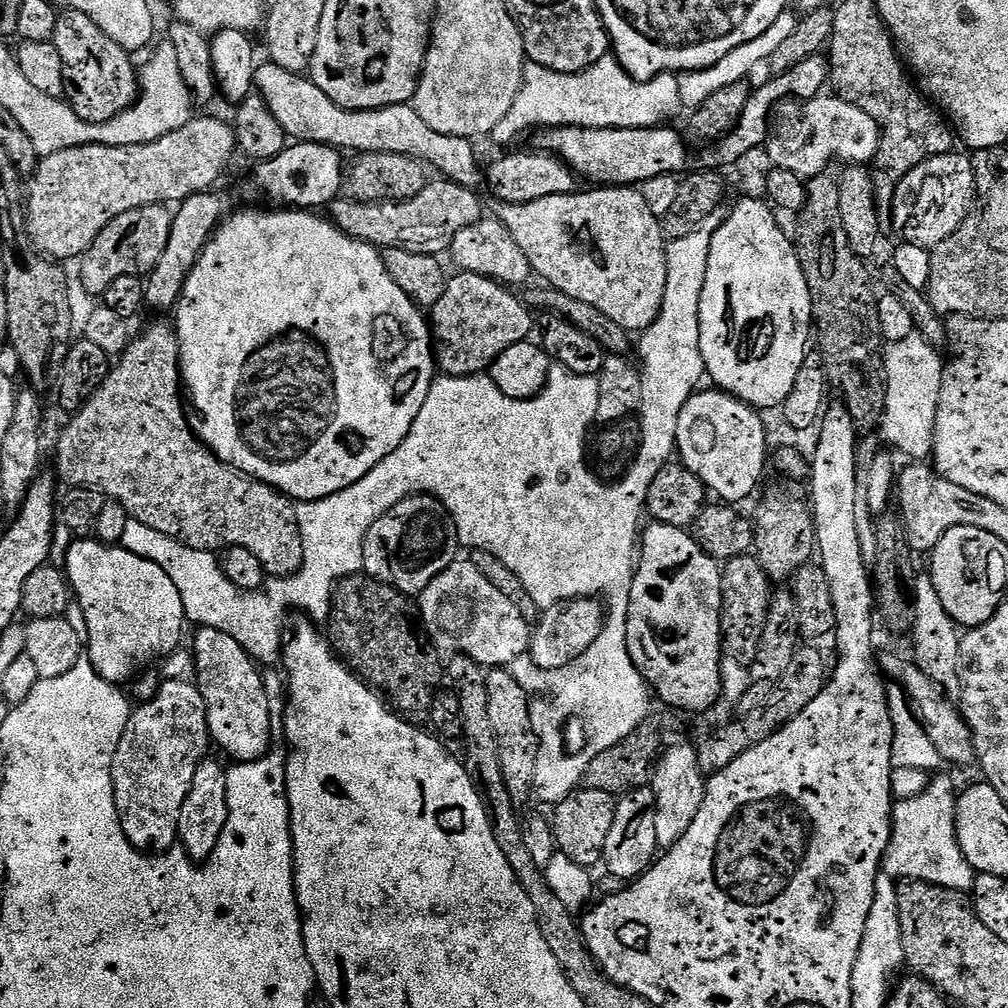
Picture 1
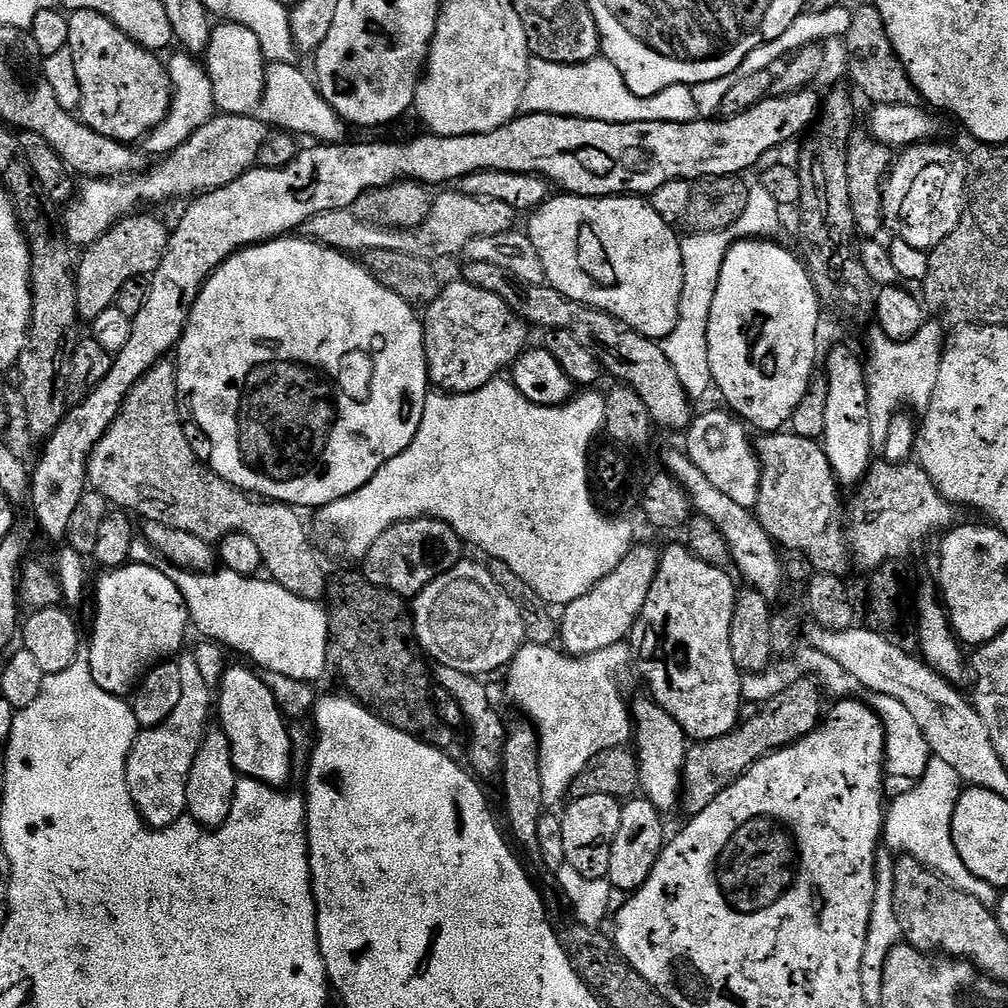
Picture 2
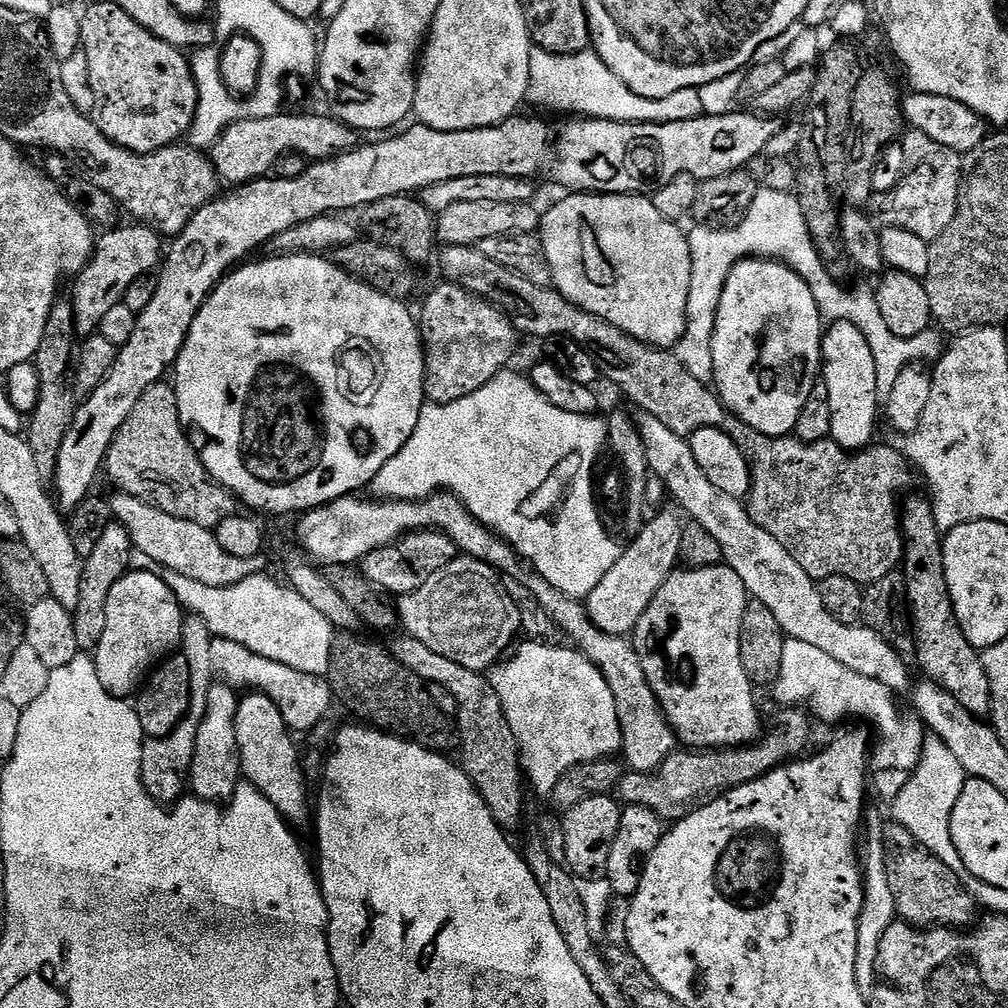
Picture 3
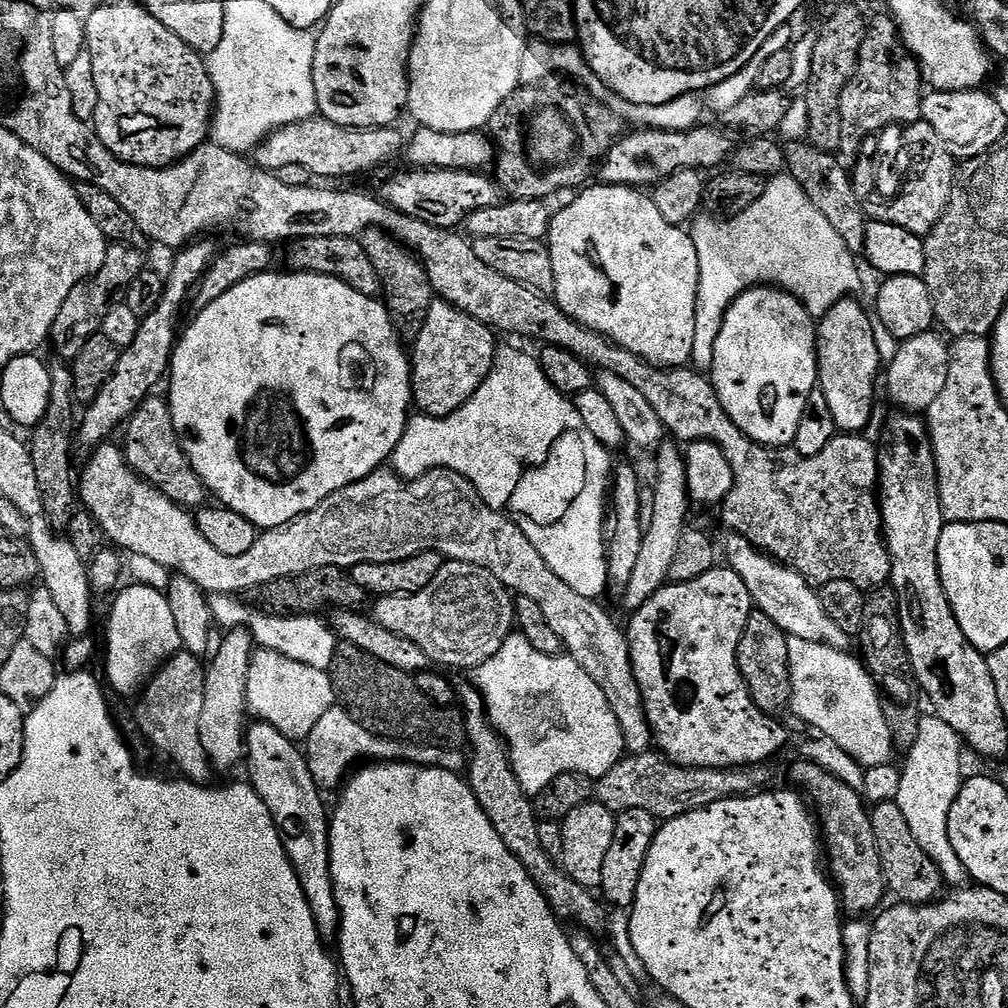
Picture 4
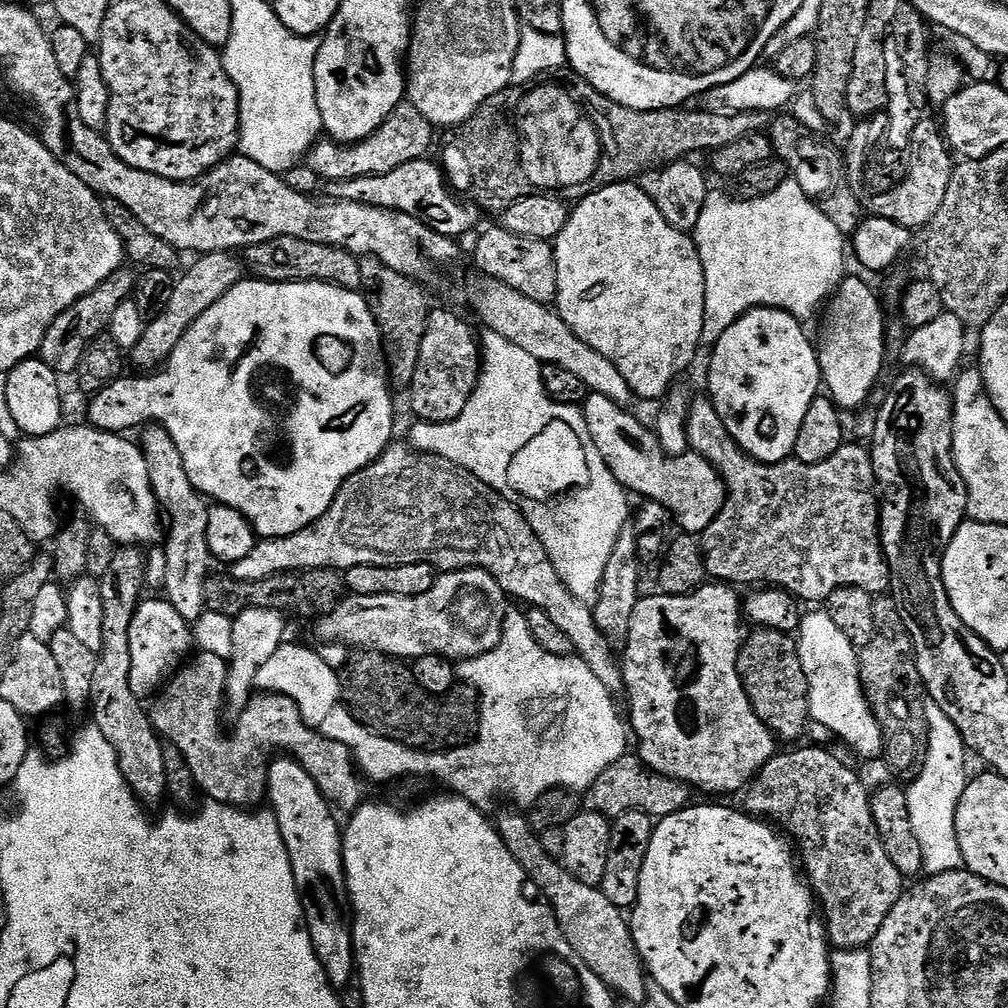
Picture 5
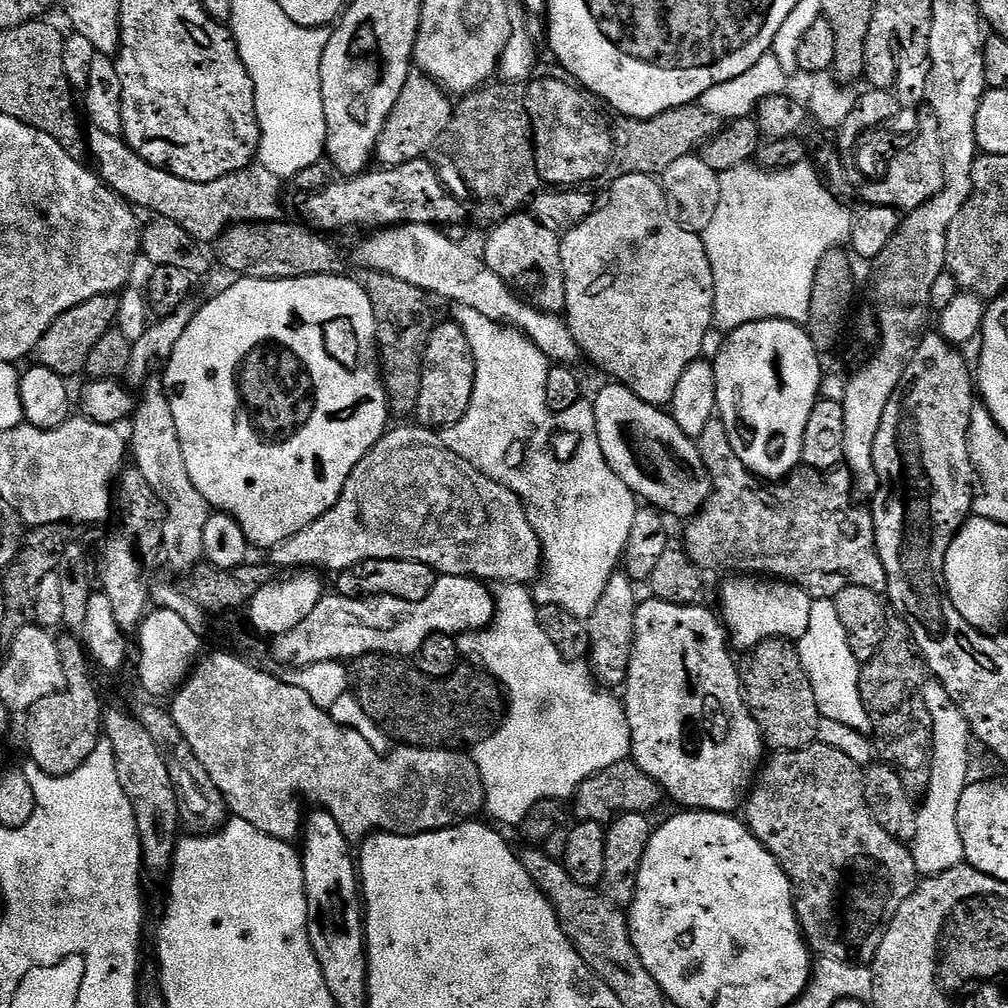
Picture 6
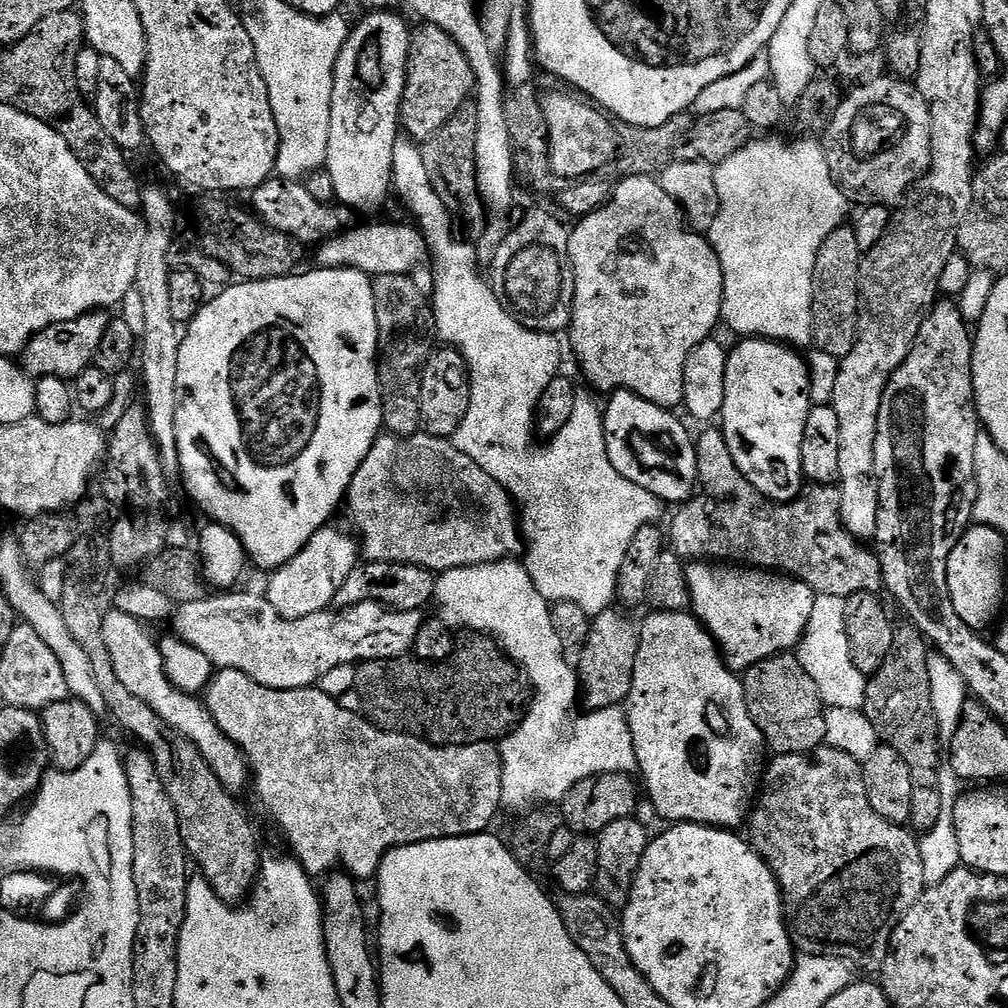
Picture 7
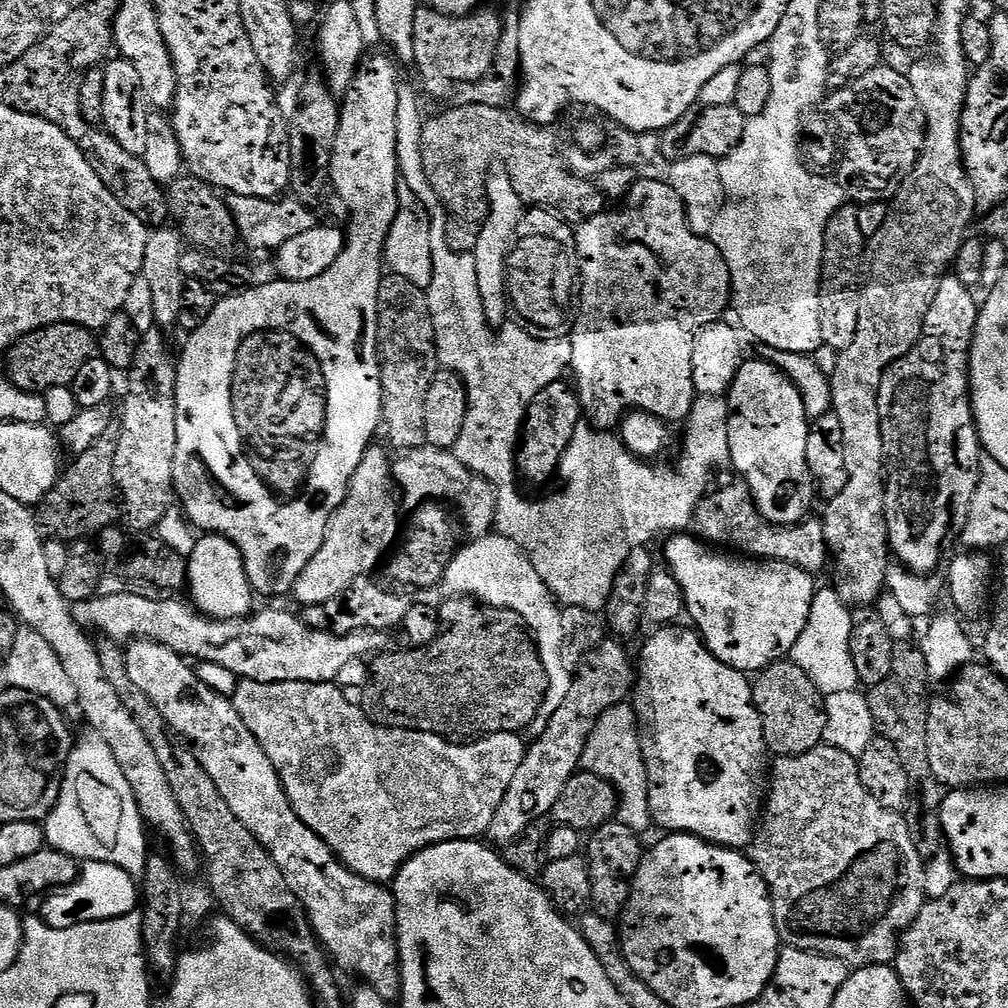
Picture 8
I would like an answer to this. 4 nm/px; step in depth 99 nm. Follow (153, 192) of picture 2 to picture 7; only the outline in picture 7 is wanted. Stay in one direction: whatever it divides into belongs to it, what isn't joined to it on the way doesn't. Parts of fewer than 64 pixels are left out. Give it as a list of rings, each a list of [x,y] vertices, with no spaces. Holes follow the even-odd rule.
[[[427,22],[421,23],[419,26],[421,28],[417,32],[415,29],[411,33],[408,46],[408,77],[400,102],[400,123],[403,131],[411,139],[423,142],[429,140],[438,130],[442,130],[445,122],[455,116],[459,108],[470,100],[476,86],[476,79],[466,54],[458,47],[456,40],[450,38],[450,34],[446,34],[438,26]]]

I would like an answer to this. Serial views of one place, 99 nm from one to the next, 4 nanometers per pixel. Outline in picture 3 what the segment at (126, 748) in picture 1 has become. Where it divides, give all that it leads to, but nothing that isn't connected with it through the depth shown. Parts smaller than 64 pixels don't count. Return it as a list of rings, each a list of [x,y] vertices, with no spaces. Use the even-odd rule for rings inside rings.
[[[185,615],[182,626],[182,655],[190,666],[190,690],[192,697],[188,703],[188,712],[179,726],[169,736],[148,738],[144,741],[142,750],[142,762],[140,763],[140,780],[146,786],[146,790],[159,804],[171,806],[185,795],[190,784],[192,759],[194,758],[194,746],[198,738],[198,726],[206,714],[206,702],[214,683],[214,673],[210,664],[210,646],[213,634],[207,628],[206,622],[199,617]]]

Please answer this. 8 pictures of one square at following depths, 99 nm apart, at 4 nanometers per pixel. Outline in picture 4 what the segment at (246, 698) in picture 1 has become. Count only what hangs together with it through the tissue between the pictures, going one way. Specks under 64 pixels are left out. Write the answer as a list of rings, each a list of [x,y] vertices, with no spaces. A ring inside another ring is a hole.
[[[256,722],[246,732],[246,765],[252,788],[266,802],[272,812],[280,840],[286,854],[298,874],[306,900],[310,902],[310,914],[314,914],[320,939],[335,941],[340,930],[340,907],[330,874],[330,812],[324,809],[321,789],[317,788],[308,769],[303,751],[295,743],[268,723]]]

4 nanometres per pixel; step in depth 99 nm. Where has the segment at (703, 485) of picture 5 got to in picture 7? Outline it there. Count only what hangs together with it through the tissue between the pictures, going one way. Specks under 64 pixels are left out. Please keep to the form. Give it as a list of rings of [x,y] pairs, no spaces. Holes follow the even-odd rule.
[[[623,390],[611,393],[607,400],[608,405],[603,405],[602,415],[606,450],[614,470],[618,470],[622,478],[634,482],[634,486],[642,486],[642,490],[654,494],[665,505],[679,506],[691,500],[698,487],[696,446],[693,433],[688,433],[687,426],[676,417],[677,413],[667,408],[659,408],[654,402],[646,402],[646,398]]]

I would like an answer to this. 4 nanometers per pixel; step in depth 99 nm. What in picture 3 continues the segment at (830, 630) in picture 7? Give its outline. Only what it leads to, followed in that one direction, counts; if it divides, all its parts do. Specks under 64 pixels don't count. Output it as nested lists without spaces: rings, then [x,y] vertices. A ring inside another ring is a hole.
[[[785,639],[782,646],[782,666],[770,692],[780,706],[806,706],[817,721],[839,725],[848,722],[851,716],[869,720],[874,733],[874,747],[870,752],[870,764],[875,771],[904,770],[911,774],[918,766],[926,729],[915,715],[903,716],[896,705],[897,697],[882,682],[866,678],[842,662],[834,662],[830,654],[825,654],[806,642]]]

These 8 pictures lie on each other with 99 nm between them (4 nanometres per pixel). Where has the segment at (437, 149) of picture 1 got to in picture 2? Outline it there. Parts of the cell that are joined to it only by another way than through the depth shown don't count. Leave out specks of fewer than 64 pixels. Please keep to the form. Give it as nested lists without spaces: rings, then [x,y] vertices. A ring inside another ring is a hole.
[[[273,61],[266,67],[266,82],[262,103],[257,110],[257,119],[265,125],[276,125],[277,129],[300,136],[314,136],[319,143],[343,143],[347,125],[336,112],[335,107],[328,103],[327,97],[319,92],[315,81],[308,77],[289,61]]]

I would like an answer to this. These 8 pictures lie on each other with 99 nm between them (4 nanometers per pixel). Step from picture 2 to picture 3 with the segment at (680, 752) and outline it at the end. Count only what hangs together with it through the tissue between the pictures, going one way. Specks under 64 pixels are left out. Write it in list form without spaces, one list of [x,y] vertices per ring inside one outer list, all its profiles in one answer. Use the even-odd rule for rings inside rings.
[[[529,575],[528,588],[531,599],[545,612],[547,619],[555,624],[561,633],[568,635],[573,645],[587,658],[600,667],[600,673],[606,678],[610,690],[614,694],[614,702],[620,719],[622,730],[622,760],[633,772],[656,772],[666,762],[666,758],[677,747],[678,741],[672,731],[666,714],[660,708],[658,698],[650,690],[646,682],[646,674],[642,674],[642,662],[638,662],[638,654],[631,643],[623,636],[611,636],[598,630],[588,617],[588,609],[579,600],[562,594],[550,582],[541,576]]]

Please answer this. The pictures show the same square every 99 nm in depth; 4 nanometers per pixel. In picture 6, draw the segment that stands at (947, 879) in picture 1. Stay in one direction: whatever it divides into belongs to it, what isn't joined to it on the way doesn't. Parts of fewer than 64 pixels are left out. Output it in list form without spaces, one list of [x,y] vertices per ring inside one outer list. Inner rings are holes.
[[[934,678],[925,679],[926,710],[932,719],[932,769],[926,778],[926,795],[919,805],[916,817],[918,830],[910,842],[917,873],[927,878],[946,870],[954,870],[965,863],[962,834],[958,834],[958,802],[962,790],[970,783],[968,777],[968,740],[970,729],[966,718],[946,690]]]

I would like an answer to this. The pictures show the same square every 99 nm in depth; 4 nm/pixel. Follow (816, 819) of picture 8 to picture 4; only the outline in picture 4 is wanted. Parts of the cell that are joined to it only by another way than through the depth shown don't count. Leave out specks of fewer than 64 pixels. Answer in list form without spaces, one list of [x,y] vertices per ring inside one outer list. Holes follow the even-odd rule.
[[[800,760],[793,766],[792,780],[797,784],[793,785],[807,793],[810,800],[812,795],[813,805],[816,803],[820,807],[818,820],[826,841],[826,864],[828,860],[827,867],[838,889],[843,911],[852,912],[848,914],[856,918],[868,914],[864,912],[875,913],[885,903],[886,885],[878,846],[874,842],[874,826],[864,796],[856,788],[852,789],[846,781],[839,780],[834,773],[827,772],[822,765],[811,764],[808,760]]]

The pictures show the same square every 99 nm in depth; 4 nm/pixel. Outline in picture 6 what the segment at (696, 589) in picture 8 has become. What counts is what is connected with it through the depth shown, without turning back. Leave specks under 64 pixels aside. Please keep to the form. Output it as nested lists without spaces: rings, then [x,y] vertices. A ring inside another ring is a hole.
[[[744,574],[739,578],[728,578],[720,588],[719,615],[730,637],[730,644],[737,653],[751,652],[767,640],[799,642],[810,626],[810,606],[813,599],[806,590],[786,580],[761,578],[755,574]]]

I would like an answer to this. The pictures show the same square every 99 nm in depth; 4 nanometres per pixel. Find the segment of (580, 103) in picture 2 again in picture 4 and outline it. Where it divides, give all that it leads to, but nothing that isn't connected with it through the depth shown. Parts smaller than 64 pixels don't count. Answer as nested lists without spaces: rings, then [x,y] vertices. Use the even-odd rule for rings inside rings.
[[[543,42],[529,43],[527,50],[522,54],[521,85],[539,84],[542,78],[556,73],[569,77],[573,81],[579,81],[592,92],[594,98],[606,101],[609,107],[614,109],[626,122],[644,130],[688,132],[691,128],[697,127],[703,121],[700,119],[703,118],[704,114],[706,115],[705,97],[699,92],[687,92],[670,102],[662,102],[661,104],[631,104],[618,95],[610,95],[607,86],[592,72],[592,68],[585,60],[583,51],[579,47],[566,44],[545,44]]]

